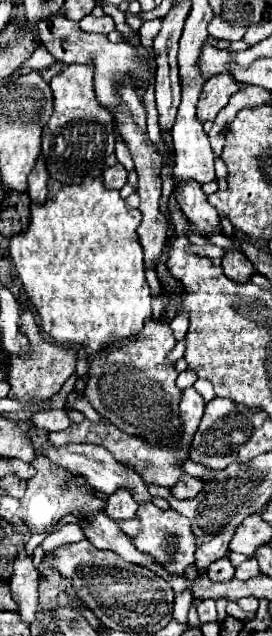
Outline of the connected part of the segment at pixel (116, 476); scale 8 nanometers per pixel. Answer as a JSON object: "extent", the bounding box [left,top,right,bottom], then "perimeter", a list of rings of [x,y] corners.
{"extent":[28,427,152,503],"perimeter":[[[32,427],[32,429],[28,431],[28,439],[30,439],[32,447],[36,449],[36,453],[48,457],[54,465],[60,465],[60,467],[68,469],[70,473],[84,477],[84,479],[90,483],[92,489],[104,491],[104,493],[112,495],[118,487],[124,487],[124,489],[128,489],[128,491],[132,493],[132,497],[134,497],[138,503],[152,501],[152,495],[148,493],[146,485],[142,483],[142,477],[140,477],[134,469],[128,469],[128,467],[124,467],[122,463],[118,463],[118,461],[108,453],[108,449],[104,449],[104,447],[100,447],[100,445],[84,445],[84,443],[68,443],[68,445],[56,449],[56,447],[50,445],[50,441],[48,441],[48,431],[46,431],[46,429],[38,429],[38,427]]]}

